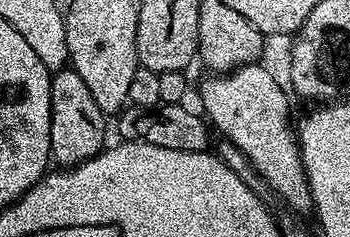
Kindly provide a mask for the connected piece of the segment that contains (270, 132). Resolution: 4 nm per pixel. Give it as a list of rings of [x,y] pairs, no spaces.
[[[257,62],[235,68],[232,72],[205,75],[205,80],[200,84],[199,107],[209,125],[217,133],[220,131],[225,141],[238,146],[238,150],[246,154],[256,173],[264,179],[267,191],[272,191],[288,207],[285,209],[296,214],[311,213],[312,195],[306,170],[302,166],[298,132],[294,120],[293,124],[291,120],[289,93],[286,88],[284,93],[275,74],[262,65]]]

